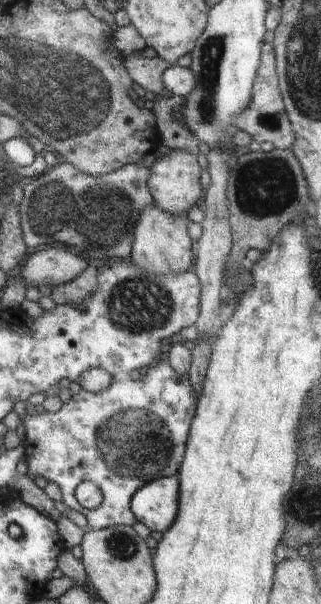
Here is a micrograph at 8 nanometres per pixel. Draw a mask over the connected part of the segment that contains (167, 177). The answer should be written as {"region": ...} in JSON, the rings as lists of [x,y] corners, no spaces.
{"region":[[[175,149],[171,150],[167,156],[157,159],[149,167],[147,186],[153,195],[154,203],[161,210],[169,212],[173,216],[179,216],[179,214],[185,214],[187,210],[191,210],[193,206],[197,206],[197,202],[201,200],[201,194],[203,194],[203,188],[199,182],[201,168],[195,158],[197,158],[195,154]]]}

